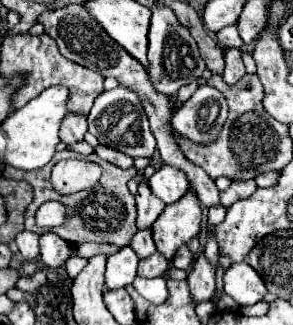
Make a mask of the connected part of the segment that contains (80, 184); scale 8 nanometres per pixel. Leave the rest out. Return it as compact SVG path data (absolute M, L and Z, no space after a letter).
M61 160L53 166L51 184L61 194L67 194L69 190L93 190L101 172L101 166L89 160Z

